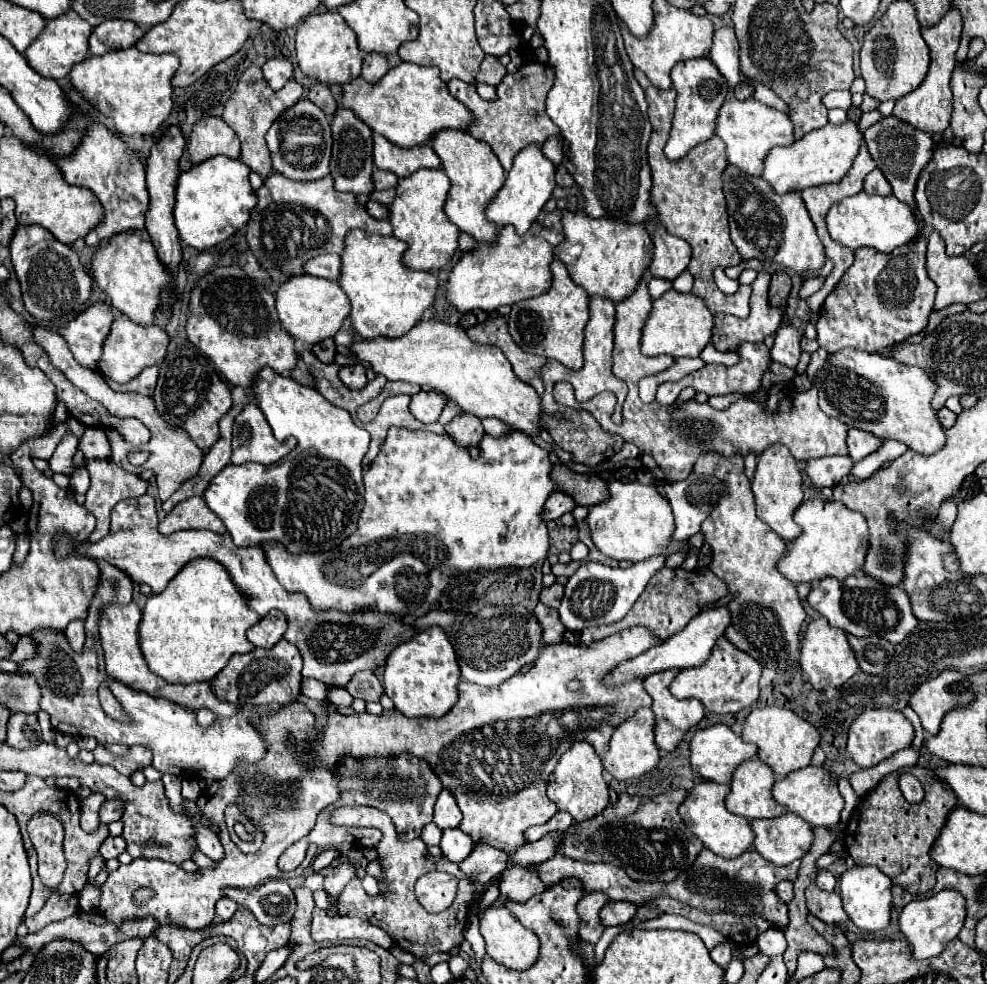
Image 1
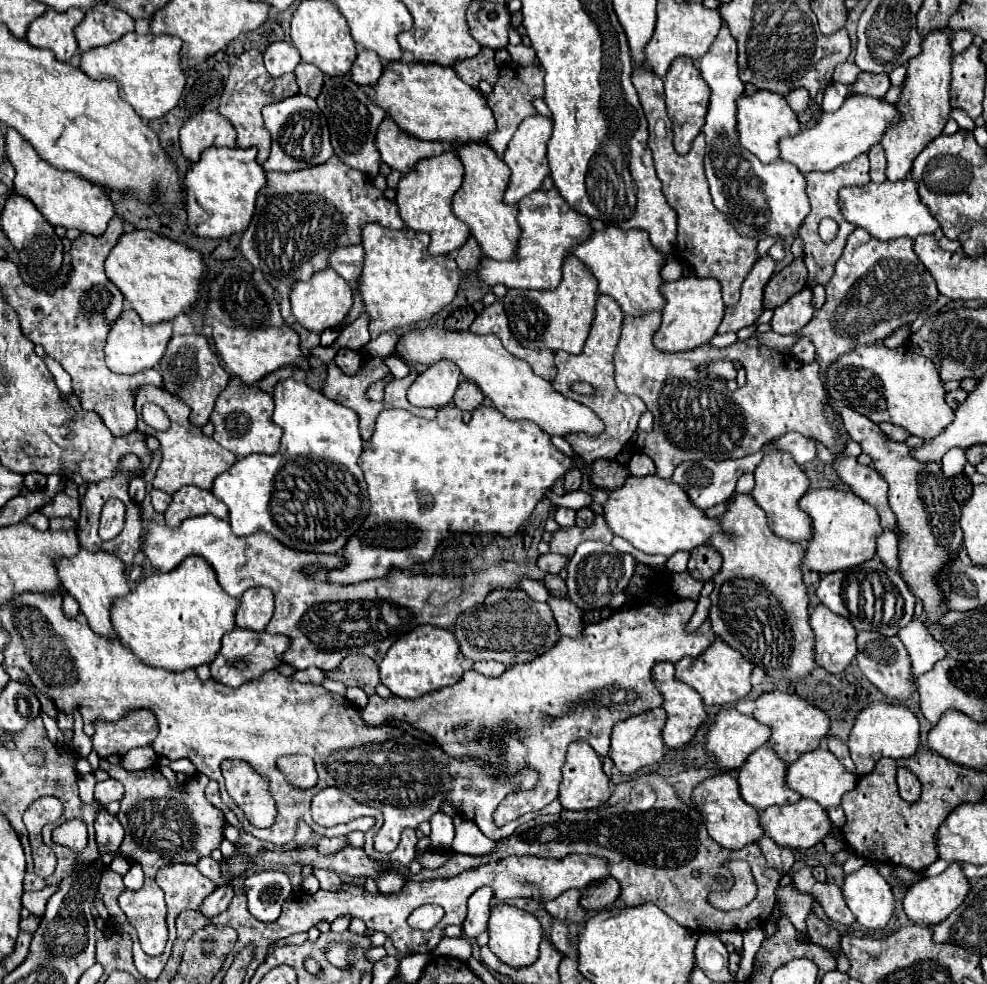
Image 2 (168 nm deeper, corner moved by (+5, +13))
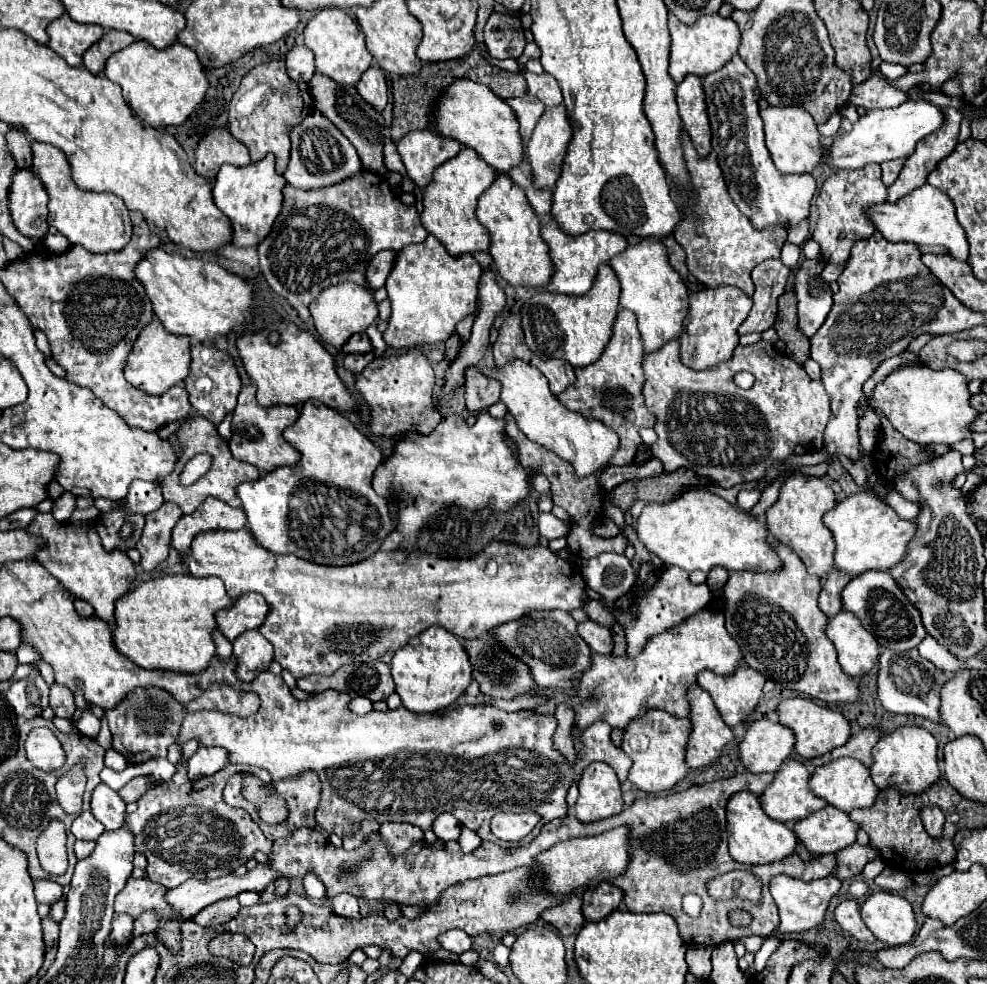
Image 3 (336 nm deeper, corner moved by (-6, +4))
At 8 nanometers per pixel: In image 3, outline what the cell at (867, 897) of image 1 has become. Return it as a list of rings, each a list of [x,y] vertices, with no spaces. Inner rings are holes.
[[[875,890],[861,904],[861,918],[877,940],[887,946],[907,944],[915,934],[915,916],[911,904],[887,890]]]

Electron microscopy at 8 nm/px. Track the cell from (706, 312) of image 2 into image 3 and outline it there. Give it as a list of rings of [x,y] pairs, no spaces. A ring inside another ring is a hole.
[[[719,286],[719,288],[703,288],[699,292],[689,294],[689,314],[685,330],[679,338],[681,344],[681,362],[695,370],[705,370],[731,358],[733,348],[739,344],[737,328],[747,318],[751,310],[751,298],[745,296],[735,286]]]

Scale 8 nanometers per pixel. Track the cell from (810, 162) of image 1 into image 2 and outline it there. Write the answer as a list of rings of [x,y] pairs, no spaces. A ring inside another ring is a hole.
[[[850,95],[838,111],[822,113],[814,127],[800,131],[796,137],[782,139],[780,159],[794,163],[804,175],[810,171],[832,171],[838,165],[868,153],[870,147],[880,143],[886,129],[896,121],[900,121],[900,111],[896,105],[868,95]]]

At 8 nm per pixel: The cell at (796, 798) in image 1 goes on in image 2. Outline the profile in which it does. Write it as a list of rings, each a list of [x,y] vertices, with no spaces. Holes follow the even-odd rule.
[[[816,749],[816,751],[804,753],[796,763],[788,765],[786,777],[788,777],[788,787],[790,789],[796,789],[806,799],[820,801],[820,805],[824,809],[840,805],[842,795],[852,791],[856,787],[856,781],[858,781],[858,775],[846,771],[844,765],[836,759],[836,755],[830,753],[828,749]]]

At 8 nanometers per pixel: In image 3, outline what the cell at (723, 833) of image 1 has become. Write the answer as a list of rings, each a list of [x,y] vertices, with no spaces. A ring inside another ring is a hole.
[[[737,792],[727,802],[727,834],[729,834],[729,854],[741,864],[775,862],[791,854],[797,846],[793,830],[769,818],[753,792]]]

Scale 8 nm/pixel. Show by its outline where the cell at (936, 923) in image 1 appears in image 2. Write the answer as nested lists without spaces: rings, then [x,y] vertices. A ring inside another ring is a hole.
[[[952,863],[944,873],[934,875],[934,877],[924,877],[918,883],[914,883],[904,897],[904,911],[908,915],[908,919],[912,919],[914,923],[920,925],[932,925],[932,923],[940,923],[944,921],[968,895],[970,891],[970,881],[962,871],[960,863]]]

